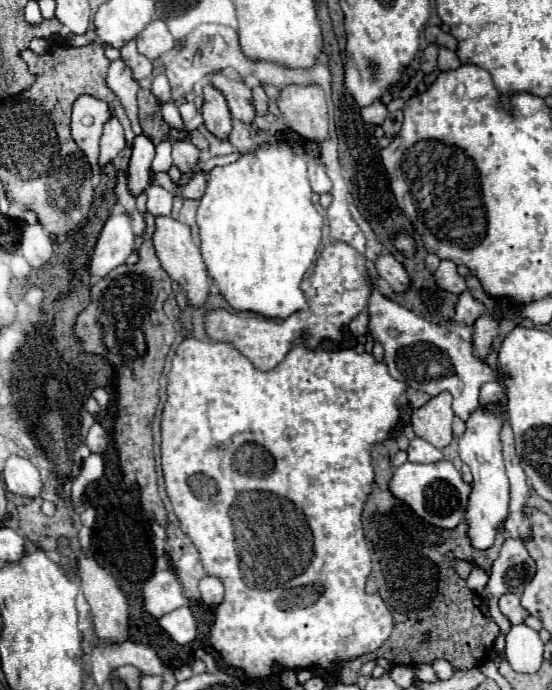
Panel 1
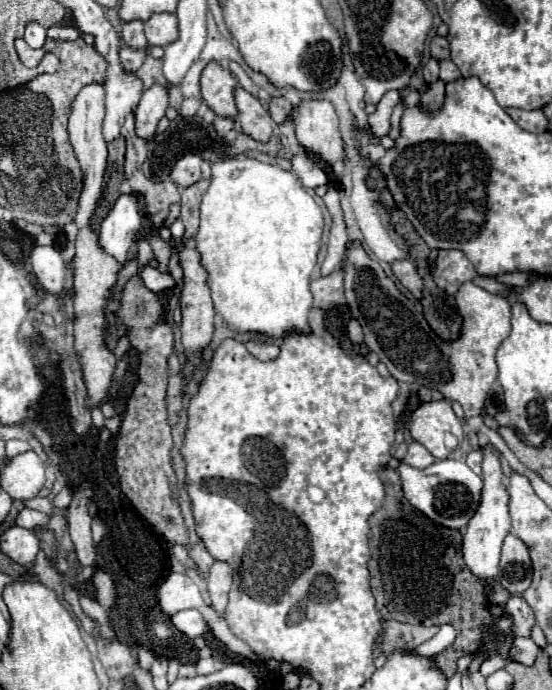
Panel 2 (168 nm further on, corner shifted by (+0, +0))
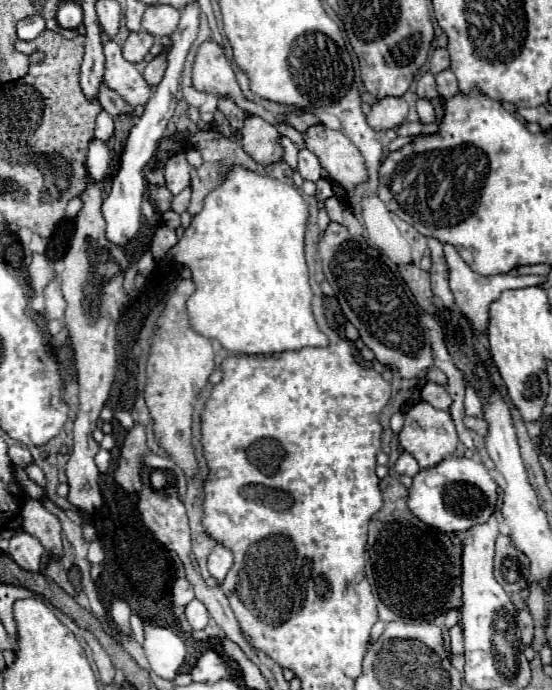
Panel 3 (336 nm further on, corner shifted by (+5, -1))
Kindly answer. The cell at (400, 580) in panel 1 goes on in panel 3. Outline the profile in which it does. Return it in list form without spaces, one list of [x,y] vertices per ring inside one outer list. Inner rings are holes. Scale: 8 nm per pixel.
[[[385,476],[379,482],[383,492],[383,508],[369,522],[369,544],[367,552],[373,564],[375,586],[381,602],[393,610],[399,618],[411,620],[433,620],[435,616],[447,614],[449,610],[461,608],[461,540],[457,534],[443,534],[413,516],[407,508],[407,488],[393,476]]]

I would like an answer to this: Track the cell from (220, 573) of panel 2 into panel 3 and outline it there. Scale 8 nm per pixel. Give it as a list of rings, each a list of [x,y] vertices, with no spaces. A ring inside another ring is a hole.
[[[215,546],[211,556],[209,556],[209,562],[207,562],[207,568],[211,572],[211,576],[217,580],[217,582],[223,582],[225,574],[229,572],[229,568],[233,566],[233,554],[223,548],[223,546]]]

